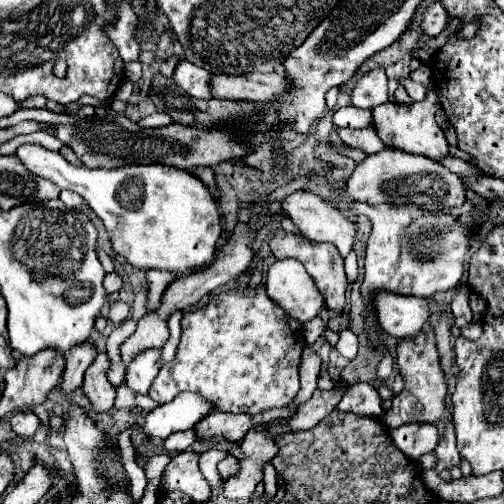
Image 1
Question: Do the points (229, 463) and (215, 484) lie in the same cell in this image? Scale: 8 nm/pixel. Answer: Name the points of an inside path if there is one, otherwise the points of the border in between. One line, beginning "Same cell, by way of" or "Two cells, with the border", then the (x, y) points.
Two cells, with the border (223, 479), (221, 477), (220, 472), (218, 472), (217, 465), (218, 462), (221, 462), (227, 456), (228, 453)

